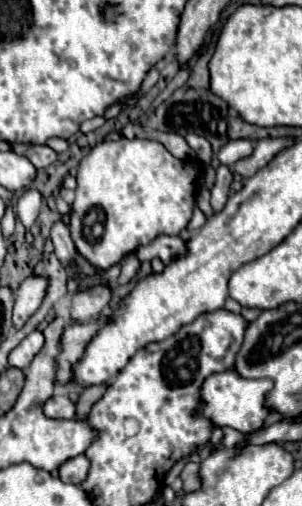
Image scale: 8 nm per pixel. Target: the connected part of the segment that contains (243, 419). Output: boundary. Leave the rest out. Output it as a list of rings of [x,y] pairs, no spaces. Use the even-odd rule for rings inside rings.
[[[234,370],[210,374],[210,378],[206,378],[206,382],[202,384],[202,390],[198,394],[198,406],[196,406],[194,416],[210,420],[212,428],[228,426],[242,434],[252,434],[252,432],[260,430],[268,418],[268,410],[266,410],[268,392],[270,392],[270,382],[238,378],[238,374],[234,374]]]

